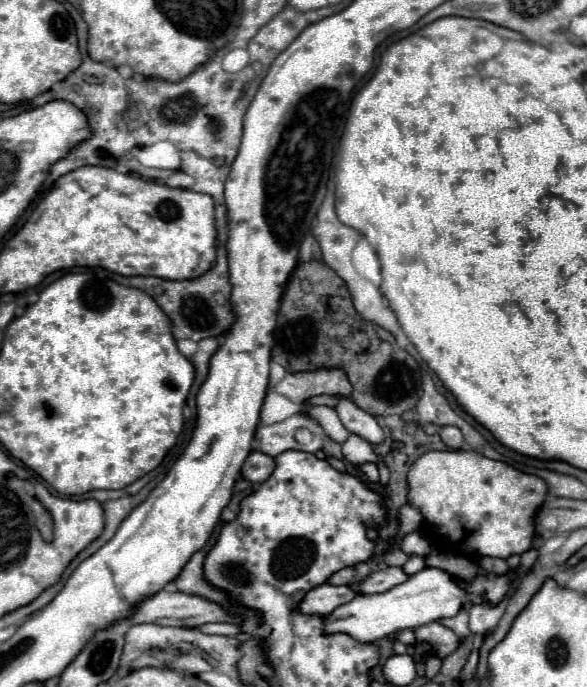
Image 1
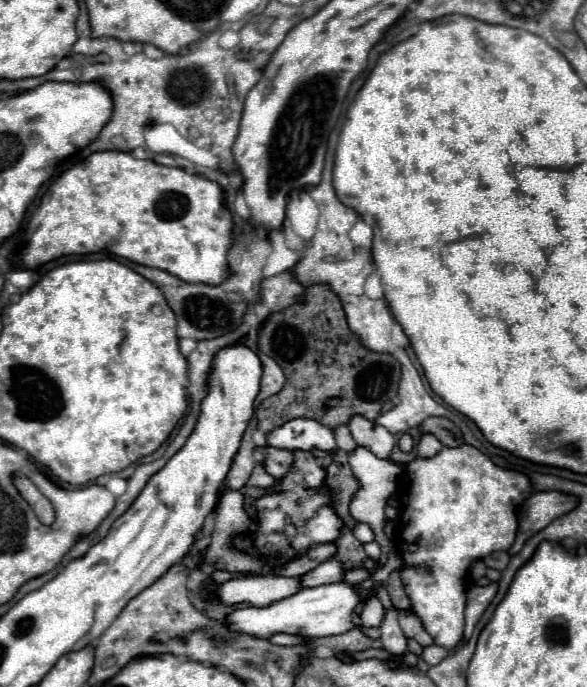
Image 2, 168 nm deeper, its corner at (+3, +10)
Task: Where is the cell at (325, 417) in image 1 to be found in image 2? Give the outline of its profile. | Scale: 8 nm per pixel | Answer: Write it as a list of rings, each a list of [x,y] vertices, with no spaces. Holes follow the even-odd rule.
[[[336,425],[334,427],[334,435],[336,435],[336,443],[338,443],[338,449],[342,449],[342,451],[352,451],[354,447],[356,447],[356,443],[354,443],[354,439],[352,439],[352,435],[348,433],[348,427],[346,425]]]

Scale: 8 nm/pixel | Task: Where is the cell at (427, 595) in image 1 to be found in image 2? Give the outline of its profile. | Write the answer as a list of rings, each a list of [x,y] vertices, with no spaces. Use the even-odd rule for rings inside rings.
[[[332,583],[332,585],[320,585],[314,589],[302,589],[296,593],[296,597],[288,597],[284,601],[278,601],[270,607],[240,607],[228,617],[228,629],[238,633],[248,633],[254,637],[268,639],[274,633],[296,633],[304,637],[328,637],[328,635],[340,635],[352,631],[354,615],[362,615],[364,605],[376,597],[376,589],[362,589],[358,585],[350,583]]]

